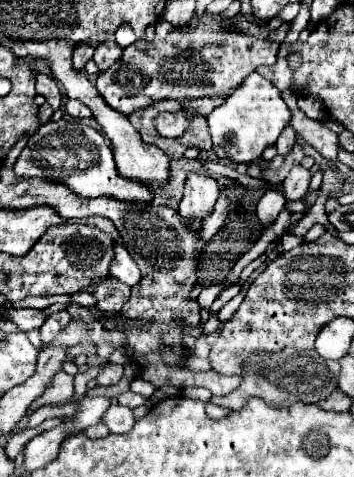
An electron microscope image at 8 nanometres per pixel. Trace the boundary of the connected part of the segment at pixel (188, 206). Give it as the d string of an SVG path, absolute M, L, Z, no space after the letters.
M190 171L186 179L184 197L178 205L182 219L204 219L212 211L218 199L218 191L220 185L216 179L198 171Z

